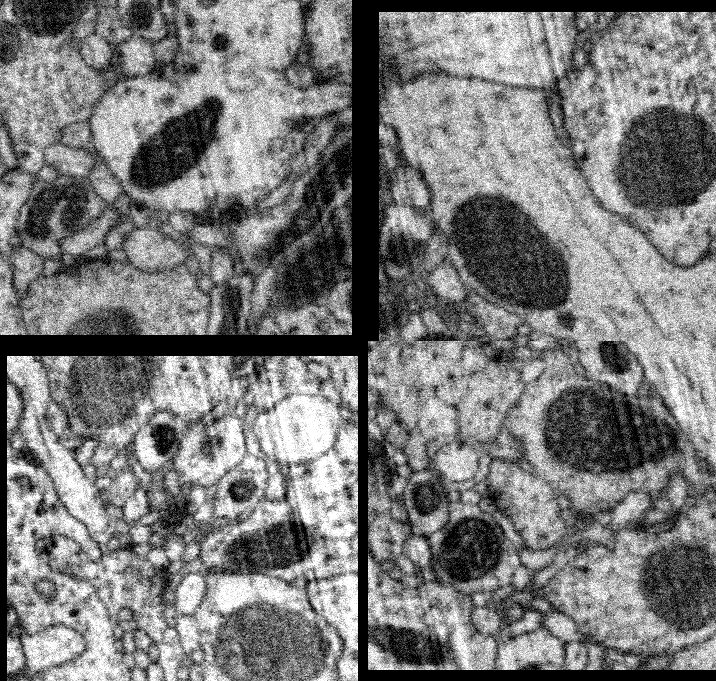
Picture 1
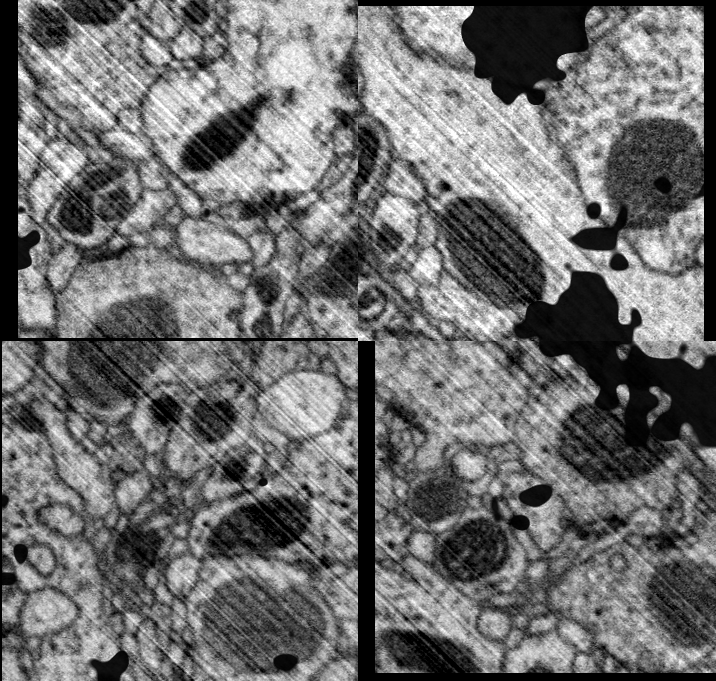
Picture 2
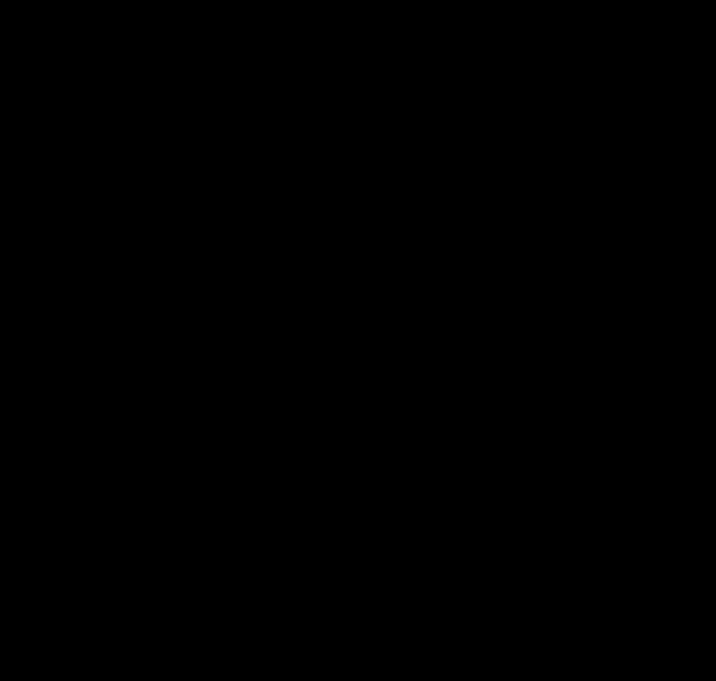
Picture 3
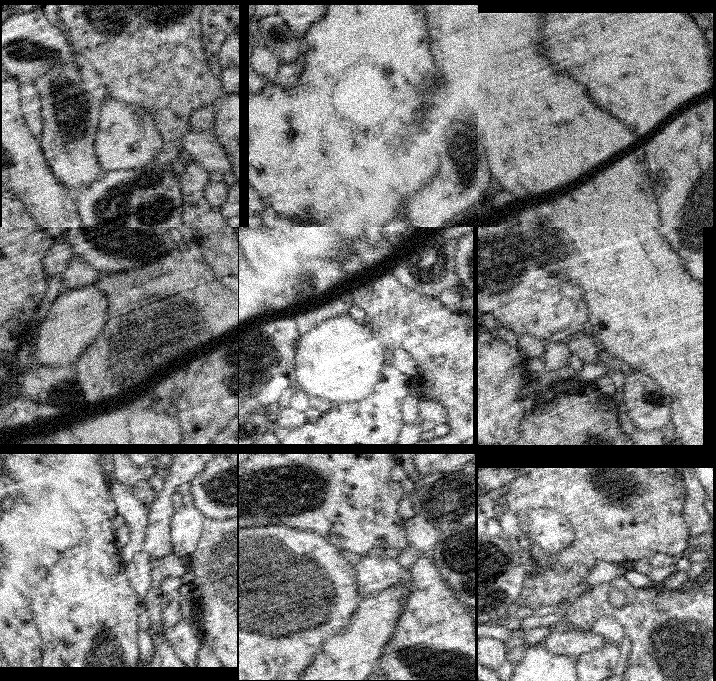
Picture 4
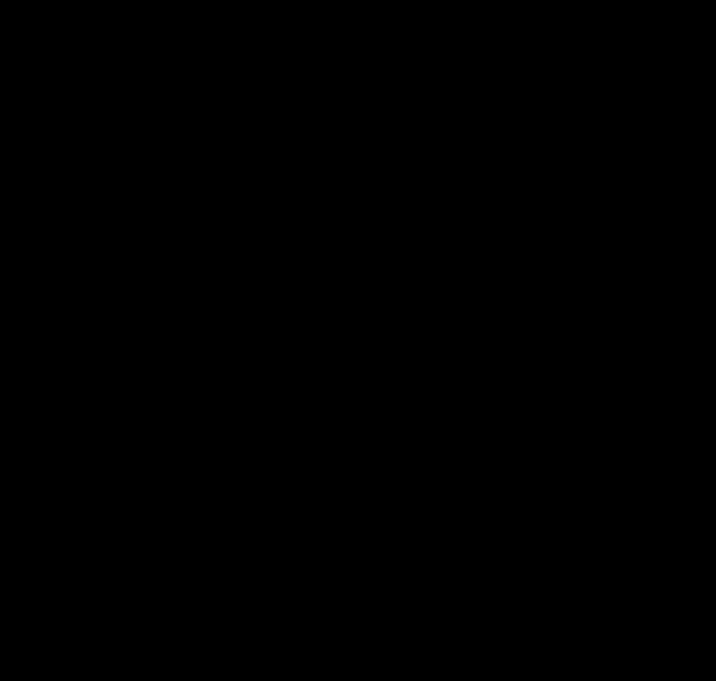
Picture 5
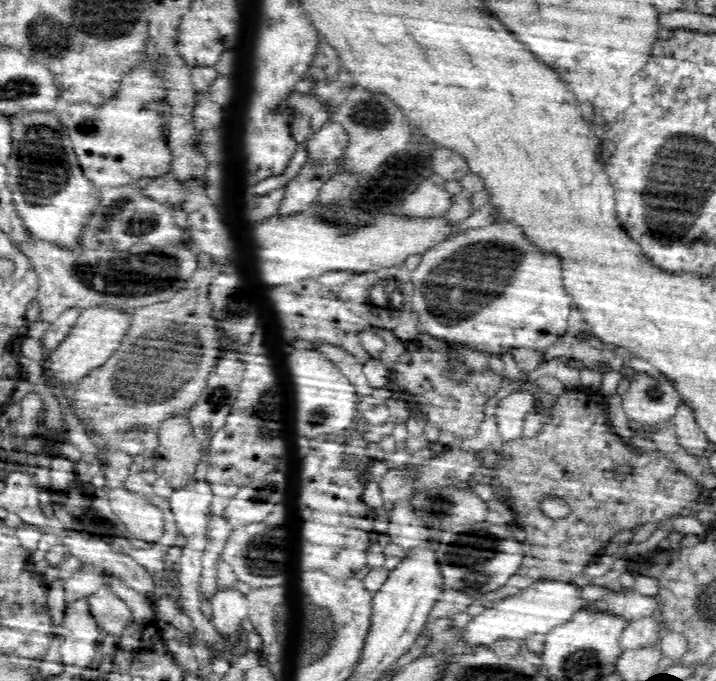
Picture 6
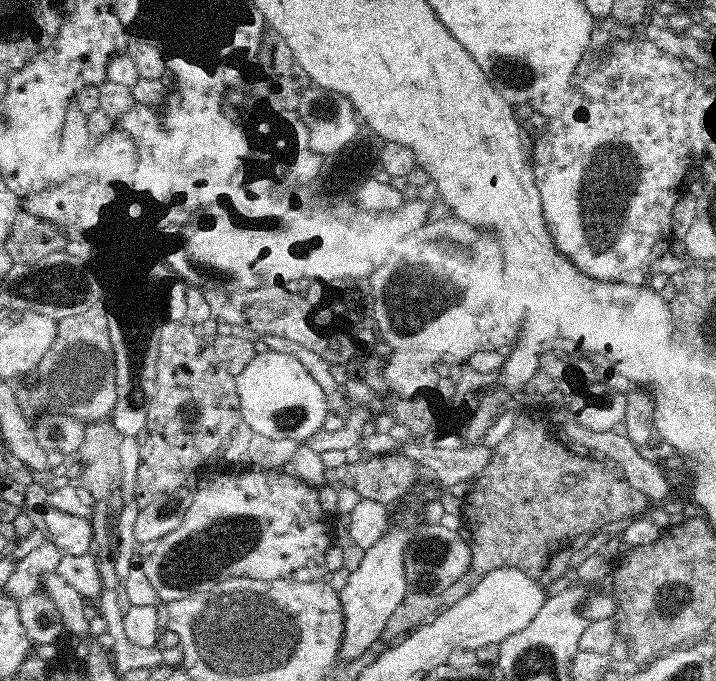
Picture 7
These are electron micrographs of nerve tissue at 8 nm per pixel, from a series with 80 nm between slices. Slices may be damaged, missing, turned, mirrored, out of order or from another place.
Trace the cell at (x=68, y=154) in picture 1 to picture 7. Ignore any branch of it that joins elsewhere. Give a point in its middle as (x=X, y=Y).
(x=118, y=148)

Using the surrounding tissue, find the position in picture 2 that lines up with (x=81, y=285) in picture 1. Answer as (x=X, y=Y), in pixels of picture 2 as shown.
(x=122, y=272)

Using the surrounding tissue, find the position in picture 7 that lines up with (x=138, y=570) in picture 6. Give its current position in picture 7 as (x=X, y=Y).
(x=63, y=580)

